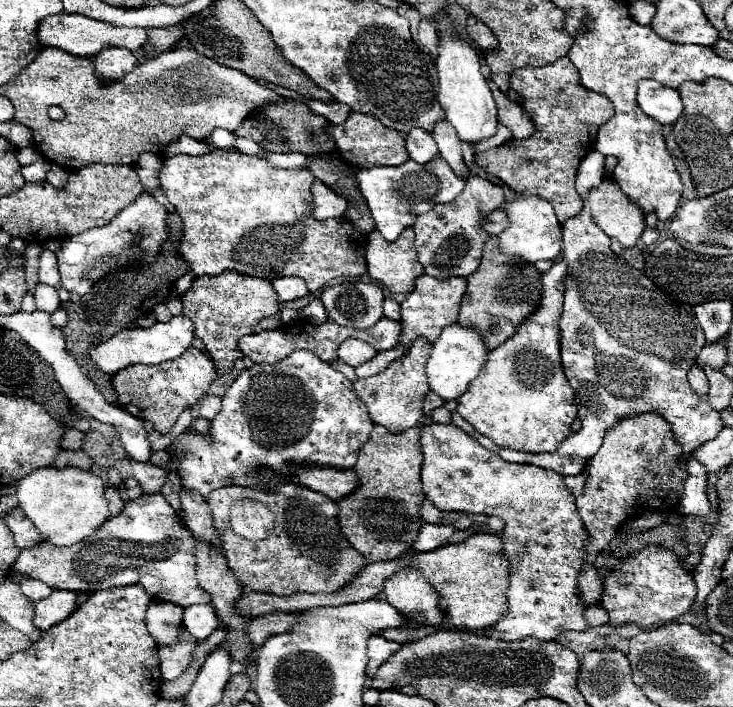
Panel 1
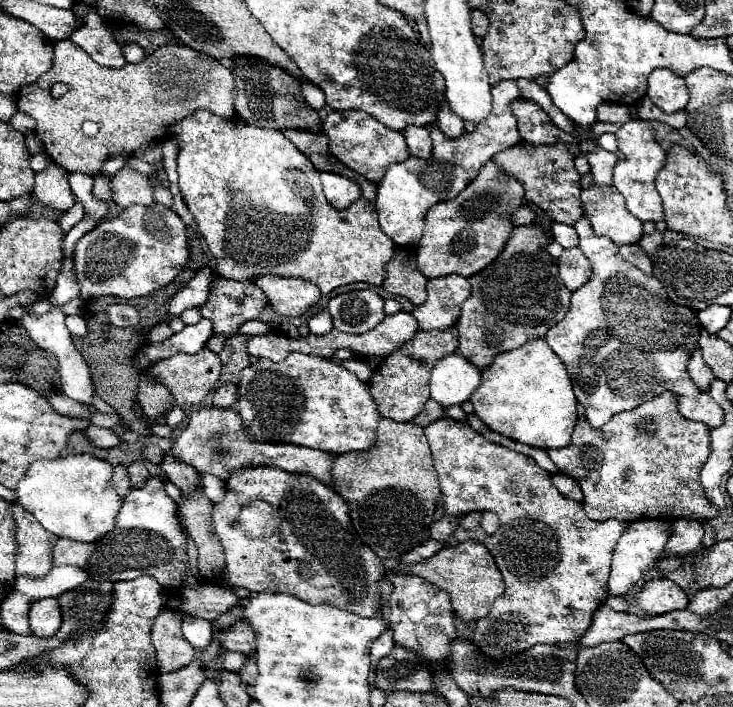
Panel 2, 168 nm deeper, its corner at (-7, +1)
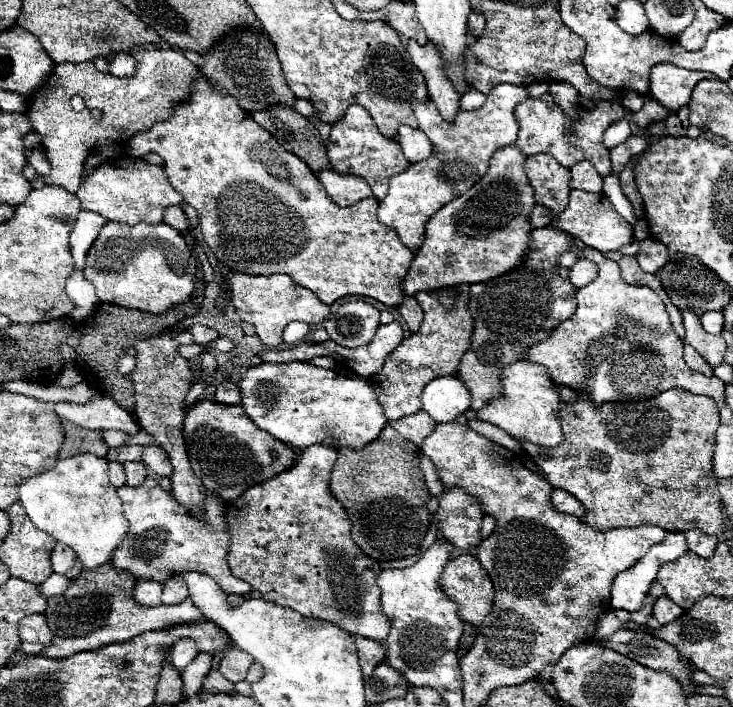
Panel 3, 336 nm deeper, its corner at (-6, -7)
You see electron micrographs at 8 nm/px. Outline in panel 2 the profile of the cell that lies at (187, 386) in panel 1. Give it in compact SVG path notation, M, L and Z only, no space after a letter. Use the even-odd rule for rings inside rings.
M203 348L199 350L197 354L183 354L179 352L177 356L173 358L165 358L161 362L157 362L155 366L151 366L151 376L157 378L163 386L167 386L173 396L175 396L175 404L181 406L183 410L191 408L191 406L197 406L201 404L207 394L217 386L217 380L219 380L219 372L221 370L221 360L215 352L211 352L209 348Z

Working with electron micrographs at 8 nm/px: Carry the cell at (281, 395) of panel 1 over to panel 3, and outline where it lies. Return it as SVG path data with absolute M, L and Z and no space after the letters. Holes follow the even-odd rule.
M262 362L260 366L252 366L238 386L248 418L276 440L298 450L312 444L324 444L334 450L362 450L378 438L388 422L368 380L348 378L310 362Z

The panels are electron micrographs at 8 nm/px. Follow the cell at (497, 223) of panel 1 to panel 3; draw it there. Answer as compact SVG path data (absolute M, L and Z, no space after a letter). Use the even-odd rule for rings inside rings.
M536 204L534 210L532 210L532 214L530 214L530 224L532 224L532 228L550 226L550 224L552 224L552 214L550 214L550 210L546 210L544 206Z

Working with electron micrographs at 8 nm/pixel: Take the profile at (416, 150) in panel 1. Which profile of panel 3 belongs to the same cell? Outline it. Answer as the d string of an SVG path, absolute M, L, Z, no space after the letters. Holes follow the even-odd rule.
M410 126L398 128L398 142L404 150L404 156L414 164L426 160L432 154L432 144L422 130L414 130Z

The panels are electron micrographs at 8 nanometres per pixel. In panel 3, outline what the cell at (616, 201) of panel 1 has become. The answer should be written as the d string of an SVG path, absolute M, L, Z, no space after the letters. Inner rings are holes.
M572 190L570 192L570 202L566 206L566 210L562 212L558 224L558 228L562 228L564 232L580 238L586 246L596 248L600 252L612 252L612 250L620 250L622 246L628 246L628 242L634 240L634 230L632 226L620 218L620 214L616 214L612 202L608 202L608 198L604 198L604 194L590 194L590 192L582 192L582 190Z

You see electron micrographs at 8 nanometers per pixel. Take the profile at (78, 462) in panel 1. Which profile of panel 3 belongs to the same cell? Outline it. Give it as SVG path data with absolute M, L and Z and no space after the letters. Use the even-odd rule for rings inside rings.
M62 422L62 424L64 424L66 440L62 444L62 450L60 450L58 458L72 458L72 456L86 454L86 452L90 452L98 458L104 458L108 454L108 446L104 446L102 432L84 430L80 426L72 426L70 422Z

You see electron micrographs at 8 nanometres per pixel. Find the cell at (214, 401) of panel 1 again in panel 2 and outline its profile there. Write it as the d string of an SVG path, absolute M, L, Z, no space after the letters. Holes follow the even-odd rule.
M223 384L213 394L213 404L221 408L231 408L237 402L237 386L235 384Z

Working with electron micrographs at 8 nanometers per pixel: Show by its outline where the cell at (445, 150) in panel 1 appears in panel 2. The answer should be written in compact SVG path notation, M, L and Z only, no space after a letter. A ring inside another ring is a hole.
M443 102L441 110L439 110L439 114L437 114L437 126L439 126L441 132L443 132L445 136L449 136L449 138L459 138L459 136L465 132L463 120L461 120L457 114L453 114L453 110L449 108L447 102Z

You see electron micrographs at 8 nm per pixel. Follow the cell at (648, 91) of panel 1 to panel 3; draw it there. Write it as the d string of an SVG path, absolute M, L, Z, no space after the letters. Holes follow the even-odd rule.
M658 64L650 74L650 94L670 112L686 106L690 102L690 94L694 86L702 78L710 78L708 72L692 72L672 64Z

